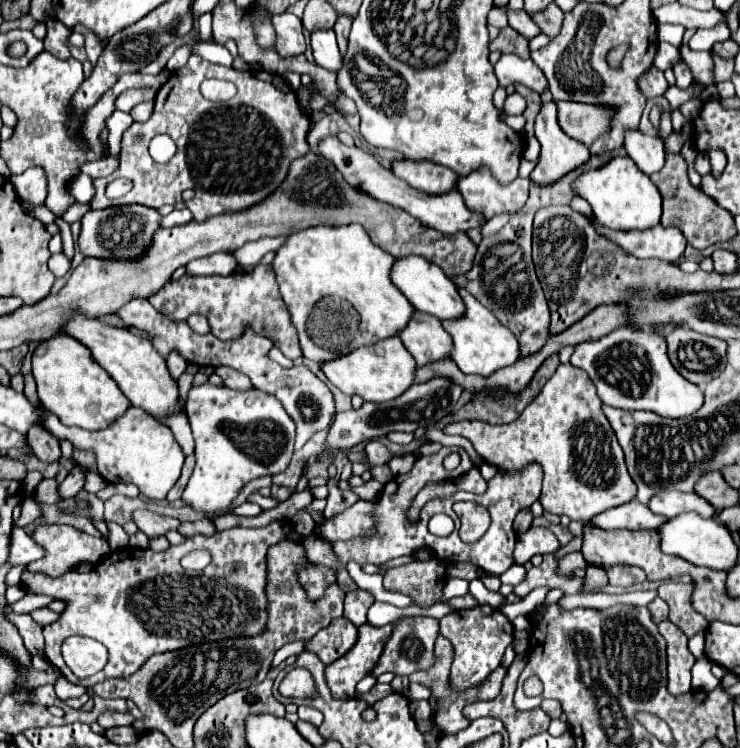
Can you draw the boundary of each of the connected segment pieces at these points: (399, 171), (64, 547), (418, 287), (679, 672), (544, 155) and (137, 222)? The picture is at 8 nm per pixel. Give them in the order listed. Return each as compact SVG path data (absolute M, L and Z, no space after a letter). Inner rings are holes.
M393 159L391 161L391 171L407 181L411 187L417 191L429 193L429 195L441 195L447 193L455 187L457 175L437 163L431 161L413 161L413 159Z
M37 525L37 531L33 533L33 539L39 545L47 547L47 555L43 559L39 559L39 561L35 561L35 563L29 565L31 573L48 572L51 577L59 577L69 571L73 571L79 561L97 563L103 557L107 557L107 553L105 553L105 541L101 537L87 535L87 533L77 531L77 529L69 527L69 525Z
M411 255L411 257L395 259L395 263L391 267L391 281L409 299L409 303L415 309L419 309L423 313L429 313L437 319L457 319L465 311L465 305L463 305L463 301L457 293L455 283L441 271L441 267L433 265L425 257Z
M671 621L659 623L659 633L667 641L667 659L669 659L669 693L681 695L691 691L691 667L695 657L687 649L685 633Z
M547 101L547 103L541 103L541 111L537 113L535 117L535 137L537 141L541 143L541 155L539 155L539 161L537 161L537 167L533 169L531 173L531 181L537 181L539 185L547 185L547 183L553 183L555 179L563 177L565 173L569 173L571 169L587 163L589 159L589 149L571 139L569 135L563 133L563 129L559 127L557 123L557 105L555 101Z
M123 205L123 207L107 207L101 211L87 211L81 219L81 235L77 245L85 257L137 261L147 253L153 235L159 227L161 215L155 209L143 205Z

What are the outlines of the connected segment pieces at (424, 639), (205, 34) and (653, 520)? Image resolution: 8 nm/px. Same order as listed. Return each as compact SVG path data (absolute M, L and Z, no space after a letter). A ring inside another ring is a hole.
M421 615L405 617L405 621L395 623L389 641L383 647L383 653L369 675L379 677L385 671L393 671L395 675L411 675L413 671L429 669L429 665L433 665L433 645L437 633L439 633L439 619L431 619L431 617L421 617Z
M211 13L201 15L201 17L197 19L197 23L199 23L199 39L201 39L201 41L211 39Z
M637 499L621 505L621 507L613 507L605 513L595 515L593 519L589 519L589 525L597 527L597 529L657 529L657 525L661 525L665 517L655 515L653 511L649 511L647 505L639 503Z

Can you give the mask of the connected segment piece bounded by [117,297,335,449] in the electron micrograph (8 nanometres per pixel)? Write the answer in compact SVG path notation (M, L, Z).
M141 297L123 305L123 309L119 309L117 315L127 325L135 325L137 329L149 333L151 343L161 357L167 359L171 351L177 351L181 357L185 357L187 363L195 363L199 367L201 365L203 367L227 365L227 367L241 371L243 375L247 375L251 379L253 387L273 393L283 403L285 411L293 417L295 425L297 425L295 449L301 449L315 431L323 431L329 427L331 417L335 413L335 403L333 403L333 395L331 395L329 387L323 381L319 381L305 365L293 365L291 369L285 369L279 363L271 361L267 355L269 349L273 347L269 339L253 337L253 333L245 333L245 337L241 337L241 341L221 341L221 339L213 337L211 333L197 335L197 333L193 333L193 329L189 329L187 321L179 321L179 323L169 321L169 317L157 313L157 309L153 309L153 305Z

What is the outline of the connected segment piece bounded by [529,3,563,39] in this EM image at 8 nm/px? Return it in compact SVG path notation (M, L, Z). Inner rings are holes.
M549 3L543 11L537 13L529 13L529 17L539 25L539 29L549 35L551 39L557 37L559 29L561 29L561 21L563 21L563 11L557 7L557 3Z

